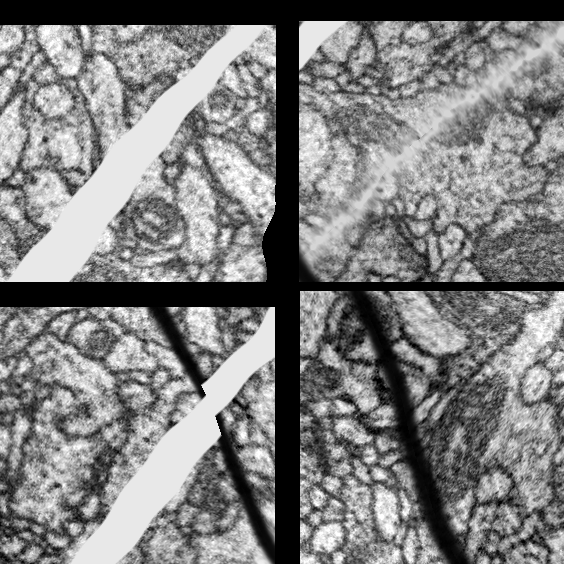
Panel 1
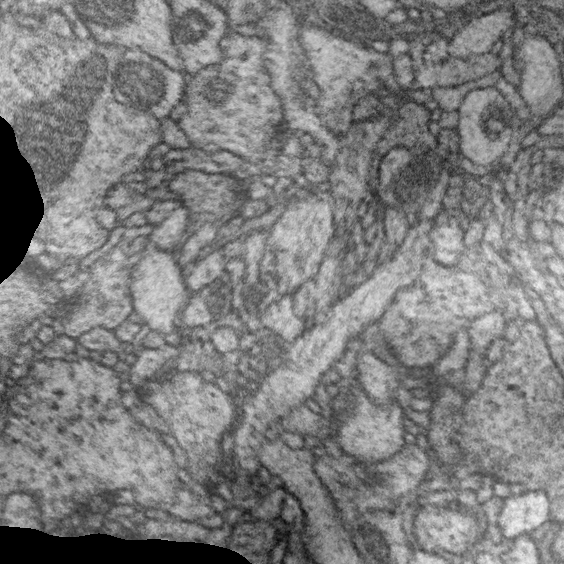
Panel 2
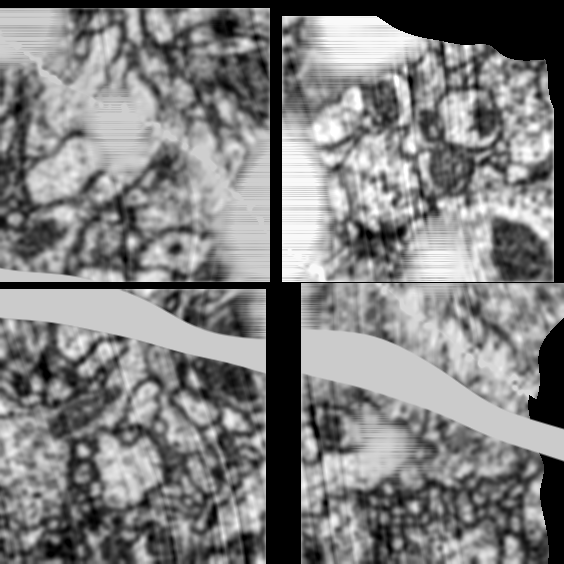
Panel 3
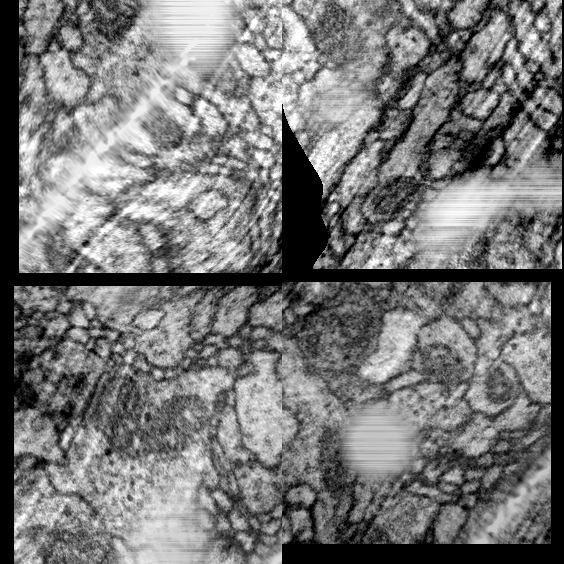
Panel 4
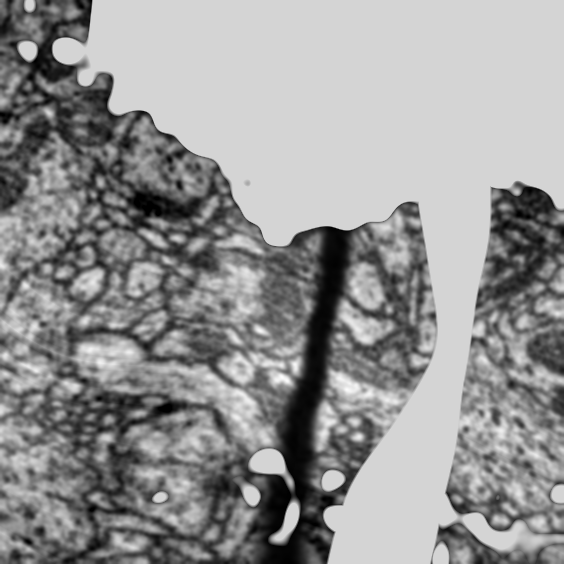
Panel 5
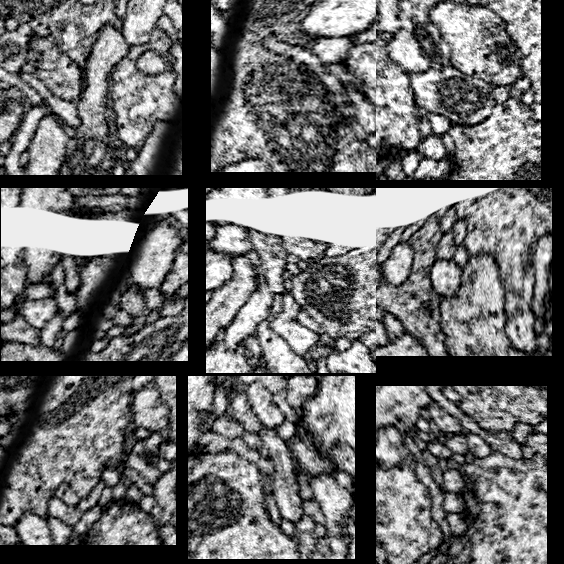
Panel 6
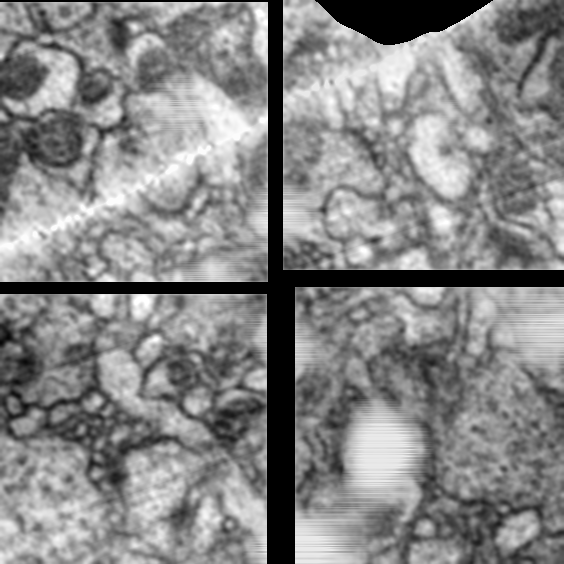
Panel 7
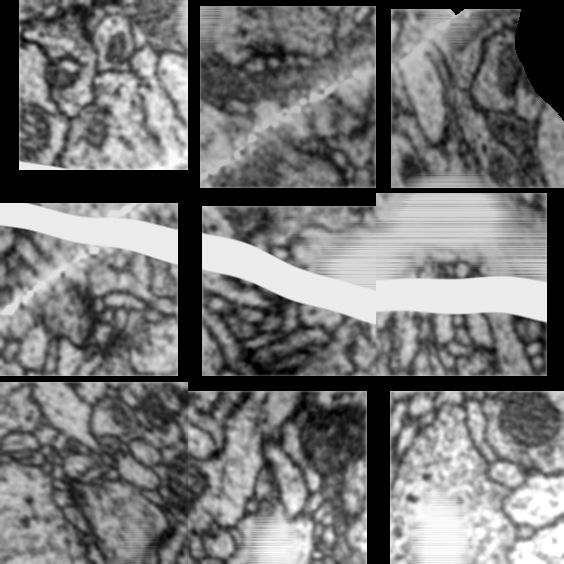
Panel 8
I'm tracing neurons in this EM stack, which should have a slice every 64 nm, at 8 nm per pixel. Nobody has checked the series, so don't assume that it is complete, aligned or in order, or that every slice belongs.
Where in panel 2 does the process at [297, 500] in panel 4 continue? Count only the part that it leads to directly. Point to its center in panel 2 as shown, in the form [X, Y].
[420, 181]

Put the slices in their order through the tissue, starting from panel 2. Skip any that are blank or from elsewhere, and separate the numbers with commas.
2, 8, 7, 5, 3, 6, 1, 4

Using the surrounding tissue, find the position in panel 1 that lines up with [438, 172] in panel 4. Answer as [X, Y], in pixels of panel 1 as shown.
[80, 177]

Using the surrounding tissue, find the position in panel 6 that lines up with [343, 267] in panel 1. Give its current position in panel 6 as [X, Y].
[159, 532]

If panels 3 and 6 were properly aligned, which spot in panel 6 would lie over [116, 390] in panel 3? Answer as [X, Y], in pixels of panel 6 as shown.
[214, 316]

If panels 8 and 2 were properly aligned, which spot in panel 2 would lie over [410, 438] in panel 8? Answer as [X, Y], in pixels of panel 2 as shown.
[483, 350]

